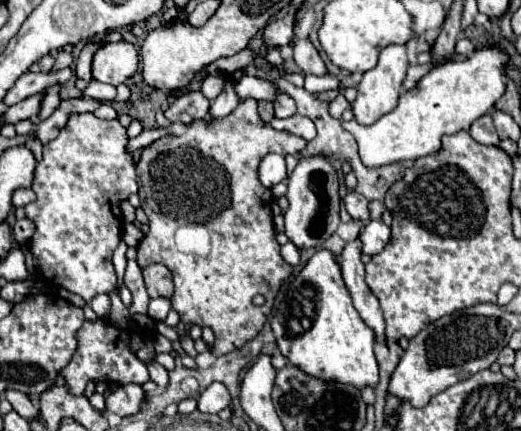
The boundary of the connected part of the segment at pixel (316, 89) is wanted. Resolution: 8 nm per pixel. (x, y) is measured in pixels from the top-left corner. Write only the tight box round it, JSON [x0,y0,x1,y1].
[305,74,341,94]

